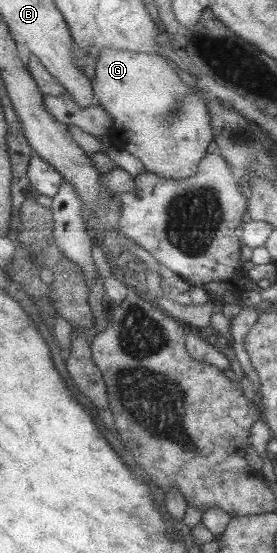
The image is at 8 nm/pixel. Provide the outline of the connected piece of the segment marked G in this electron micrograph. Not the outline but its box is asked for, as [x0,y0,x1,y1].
[90,48,211,180]

